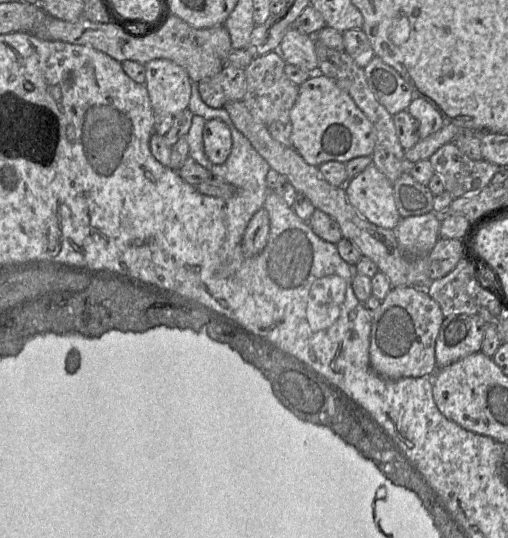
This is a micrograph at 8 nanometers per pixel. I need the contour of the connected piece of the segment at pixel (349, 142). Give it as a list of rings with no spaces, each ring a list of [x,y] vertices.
[[[314,73],[300,86],[295,104],[290,110],[291,146],[310,165],[320,166],[328,161],[346,163],[360,156],[372,156],[375,145],[375,129],[366,115],[358,108],[350,95],[331,78]]]

